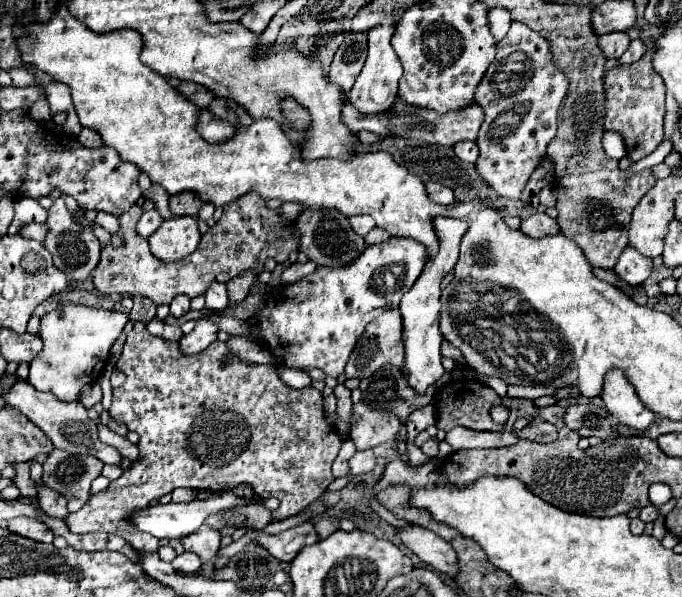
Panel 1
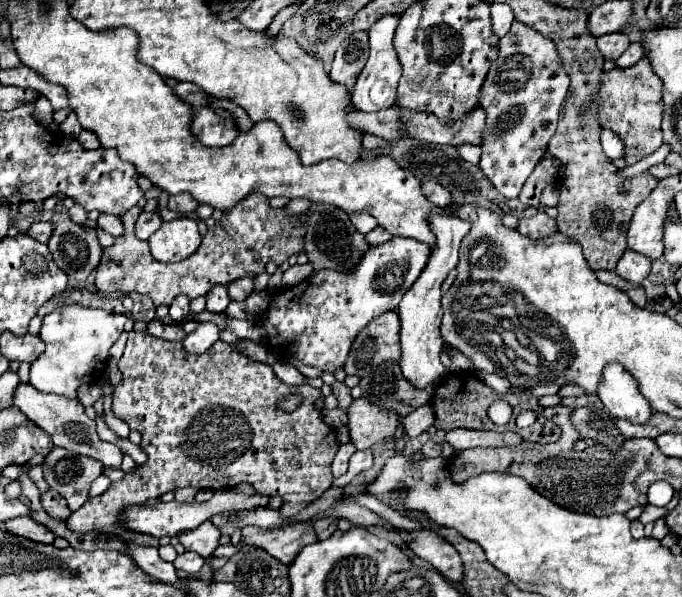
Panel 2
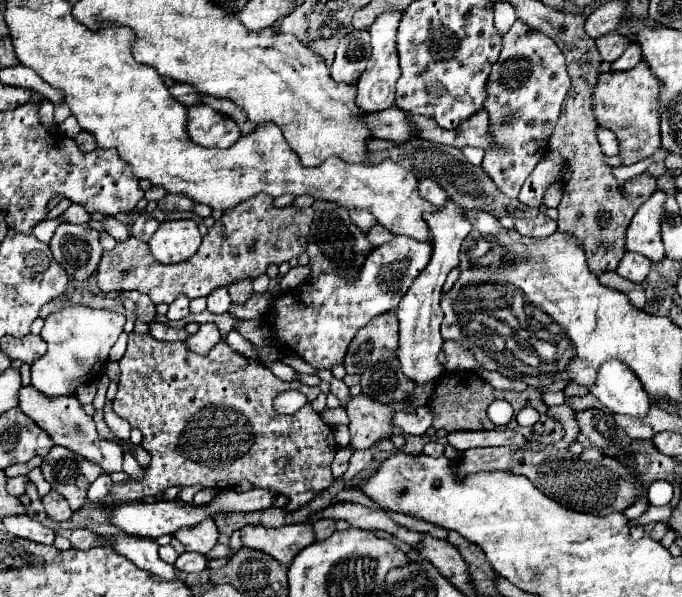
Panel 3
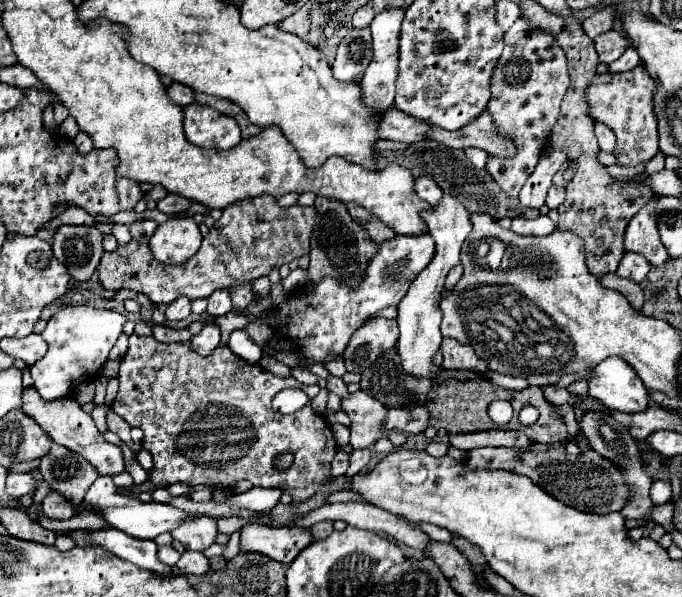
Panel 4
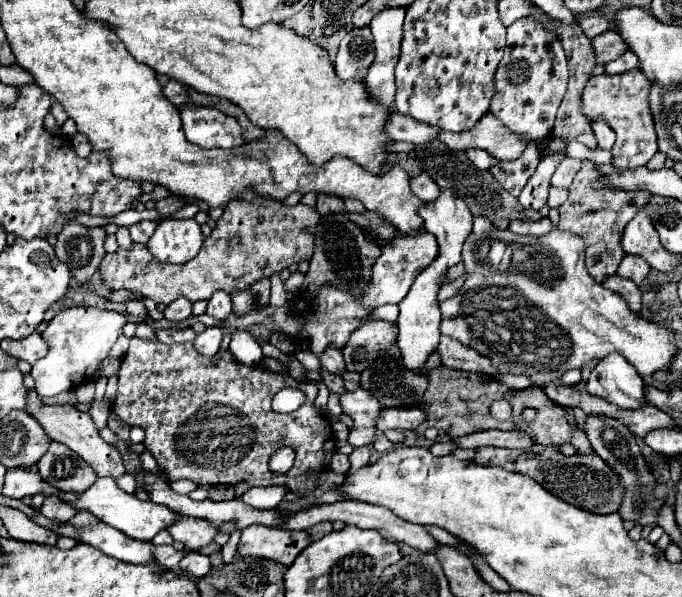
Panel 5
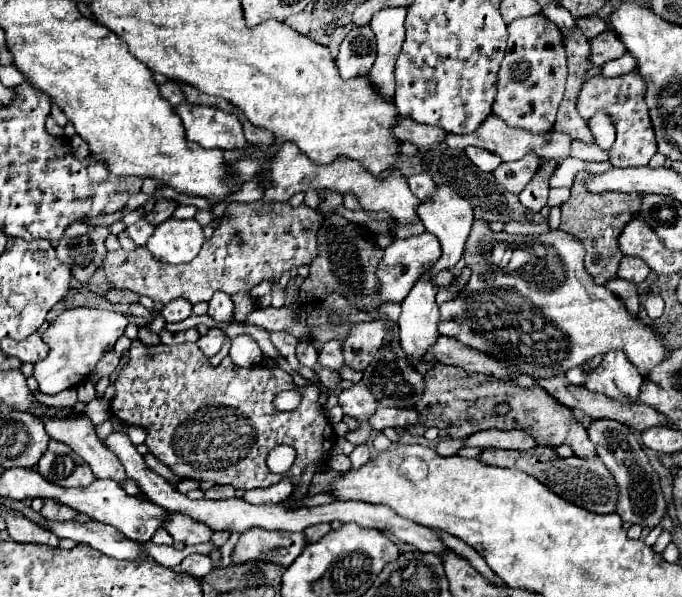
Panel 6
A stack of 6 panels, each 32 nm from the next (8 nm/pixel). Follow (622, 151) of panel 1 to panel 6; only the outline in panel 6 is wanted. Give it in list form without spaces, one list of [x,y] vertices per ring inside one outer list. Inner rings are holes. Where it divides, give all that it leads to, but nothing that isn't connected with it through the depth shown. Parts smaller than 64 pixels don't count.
[[[596,112],[596,114],[588,120],[588,126],[590,126],[590,130],[592,130],[594,142],[596,142],[602,150],[608,150],[608,148],[614,144],[616,128],[614,128],[612,118],[610,118],[606,112]]]

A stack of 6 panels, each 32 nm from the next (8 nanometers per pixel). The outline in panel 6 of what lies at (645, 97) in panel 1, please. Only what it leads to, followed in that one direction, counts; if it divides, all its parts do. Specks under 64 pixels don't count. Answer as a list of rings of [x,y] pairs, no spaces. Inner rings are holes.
[[[630,72],[626,76],[618,76],[612,80],[604,80],[604,76],[594,76],[588,82],[584,82],[578,94],[578,112],[582,118],[590,118],[596,110],[604,110],[612,114],[612,120],[618,132],[614,146],[608,150],[612,166],[618,166],[618,168],[644,166],[656,154],[656,138],[652,132],[648,108],[644,102],[644,88],[646,88],[644,78],[638,72]]]

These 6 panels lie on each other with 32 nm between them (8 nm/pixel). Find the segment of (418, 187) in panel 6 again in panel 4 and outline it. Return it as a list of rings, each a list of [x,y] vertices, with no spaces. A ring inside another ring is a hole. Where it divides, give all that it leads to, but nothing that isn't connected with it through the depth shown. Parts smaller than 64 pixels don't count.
[[[420,176],[420,178],[414,180],[414,192],[416,192],[422,200],[426,200],[428,204],[432,204],[432,206],[438,204],[440,198],[442,198],[440,186],[438,186],[432,178],[428,178],[428,176]]]

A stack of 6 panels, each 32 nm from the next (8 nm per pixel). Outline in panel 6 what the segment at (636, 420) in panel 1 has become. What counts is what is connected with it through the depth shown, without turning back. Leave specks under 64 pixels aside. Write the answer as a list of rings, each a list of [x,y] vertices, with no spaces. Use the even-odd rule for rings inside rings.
[[[612,350],[604,356],[600,366],[592,370],[586,388],[624,404],[636,404],[642,382],[644,376],[640,376],[640,370],[628,360],[628,356],[624,356],[624,352]]]

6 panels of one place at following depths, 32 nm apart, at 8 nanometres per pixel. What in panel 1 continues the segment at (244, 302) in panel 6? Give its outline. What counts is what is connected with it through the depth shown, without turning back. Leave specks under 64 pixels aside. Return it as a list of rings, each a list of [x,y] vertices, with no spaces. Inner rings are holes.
[[[246,272],[246,274],[238,276],[238,278],[234,278],[230,284],[226,284],[230,300],[232,302],[242,302],[250,294],[250,288],[252,288],[254,280],[256,280],[256,276],[252,272]]]

